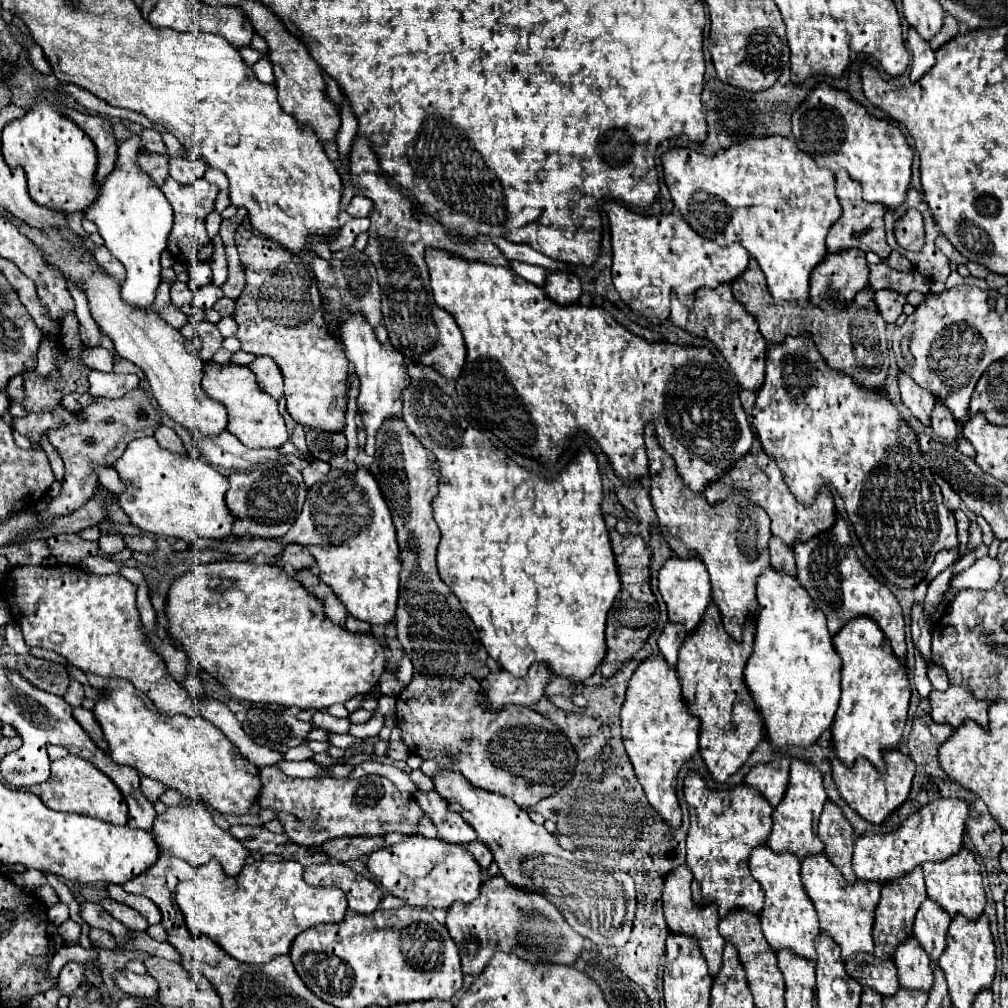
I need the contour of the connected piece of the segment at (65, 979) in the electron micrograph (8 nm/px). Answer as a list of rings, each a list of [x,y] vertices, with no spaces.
[[[74,962],[66,964],[66,966],[62,968],[60,976],[58,976],[58,986],[60,986],[62,994],[64,994],[64,996],[72,996],[72,992],[80,986],[82,978],[84,978],[84,966],[78,966],[78,964],[74,964]]]

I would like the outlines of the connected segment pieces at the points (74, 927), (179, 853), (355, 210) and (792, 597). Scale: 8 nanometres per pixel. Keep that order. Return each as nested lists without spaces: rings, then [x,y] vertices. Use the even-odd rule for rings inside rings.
[[[66,920],[58,926],[58,934],[64,938],[64,940],[72,940],[72,942],[78,942],[80,938],[80,926],[74,922],[74,920]]]
[[[194,804],[194,806],[168,806],[164,814],[158,814],[152,826],[154,836],[158,838],[158,846],[164,848],[164,852],[186,860],[190,866],[198,868],[204,862],[208,862],[210,858],[218,860],[224,868],[224,872],[228,876],[236,876],[242,866],[244,860],[248,856],[248,850],[244,846],[240,846],[240,840],[236,840],[230,832],[222,830],[214,820],[212,814],[206,806],[202,804]]]
[[[356,194],[350,202],[350,206],[346,208],[348,214],[352,214],[354,218],[368,218],[372,212],[372,202],[360,194]]]
[[[770,566],[756,584],[756,638],[744,680],[762,710],[768,738],[776,748],[784,744],[810,746],[834,722],[840,700],[842,660],[826,626],[826,614],[812,602],[796,576]]]

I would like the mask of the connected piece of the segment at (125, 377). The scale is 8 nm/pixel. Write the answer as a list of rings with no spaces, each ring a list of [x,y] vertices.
[[[92,370],[88,374],[88,394],[92,396],[102,396],[102,398],[122,398],[126,392],[134,390],[140,380],[136,374],[116,374],[116,372],[98,372]]]

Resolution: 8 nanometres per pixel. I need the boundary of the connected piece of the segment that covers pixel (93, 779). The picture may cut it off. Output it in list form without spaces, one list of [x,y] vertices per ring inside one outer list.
[[[68,754],[66,758],[54,760],[48,782],[38,784],[36,788],[28,788],[28,792],[36,794],[52,810],[88,814],[88,816],[102,818],[112,824],[128,822],[128,806],[126,806],[126,800],[124,800],[122,792],[118,790],[118,786],[104,772],[100,772],[94,764],[88,764],[80,756]]]

